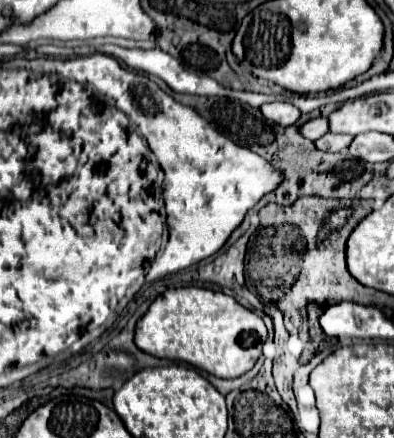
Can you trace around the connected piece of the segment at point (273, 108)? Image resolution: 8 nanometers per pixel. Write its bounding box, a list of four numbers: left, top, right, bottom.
[261,101,301,125]

